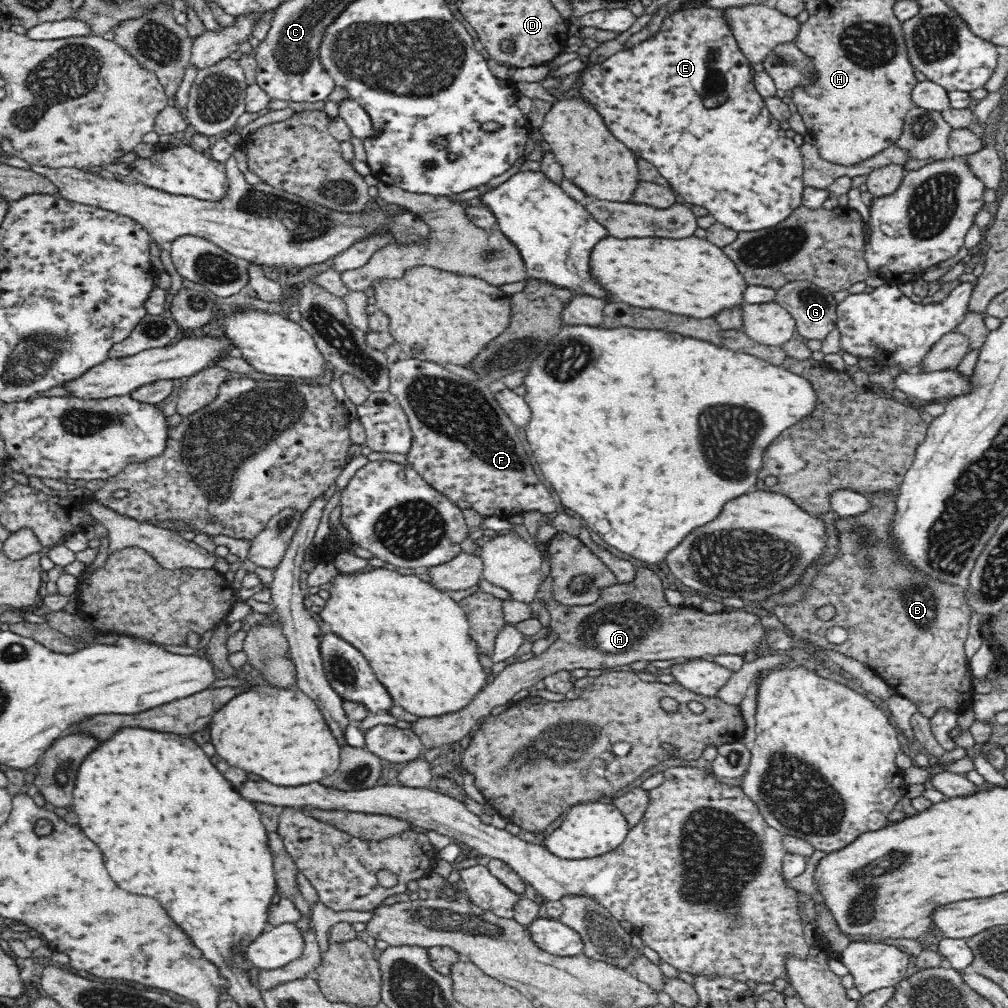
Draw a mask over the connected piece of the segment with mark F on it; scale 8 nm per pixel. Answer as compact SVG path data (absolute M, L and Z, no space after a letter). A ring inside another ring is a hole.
M408 358L389 365L389 391L398 399L412 431L406 464L458 509L472 508L482 517L499 516L502 520L530 510L543 514L558 511L550 490L534 473L518 437L518 427L488 390L488 384L458 376L435 362Z

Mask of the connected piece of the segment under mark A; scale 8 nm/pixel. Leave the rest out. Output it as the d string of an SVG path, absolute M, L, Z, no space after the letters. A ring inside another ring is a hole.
M637 567L634 580L628 584L619 584L600 590L598 600L589 606L566 607L557 604L554 599L549 598L548 612L550 613L550 626L552 634L556 636L550 646L541 654L534 655L525 661L517 661L506 665L504 670L498 674L480 693L476 694L462 710L440 714L440 716L419 717L413 722L412 729L418 735L425 751L434 753L440 744L450 744L456 740L466 740L476 729L480 718L487 717L496 706L502 706L512 701L512 696L521 690L532 688L558 670L576 670L576 668L612 668L624 666L632 662L649 661L655 664L665 665L667 660L672 659L700 659L704 655L717 657L720 655L746 655L748 650L754 646L761 646L761 641L767 632L761 624L758 616L753 613L744 612L742 609L734 611L722 611L716 614L706 614L702 610L688 607L688 605L671 606L663 593L661 576L648 567Z

